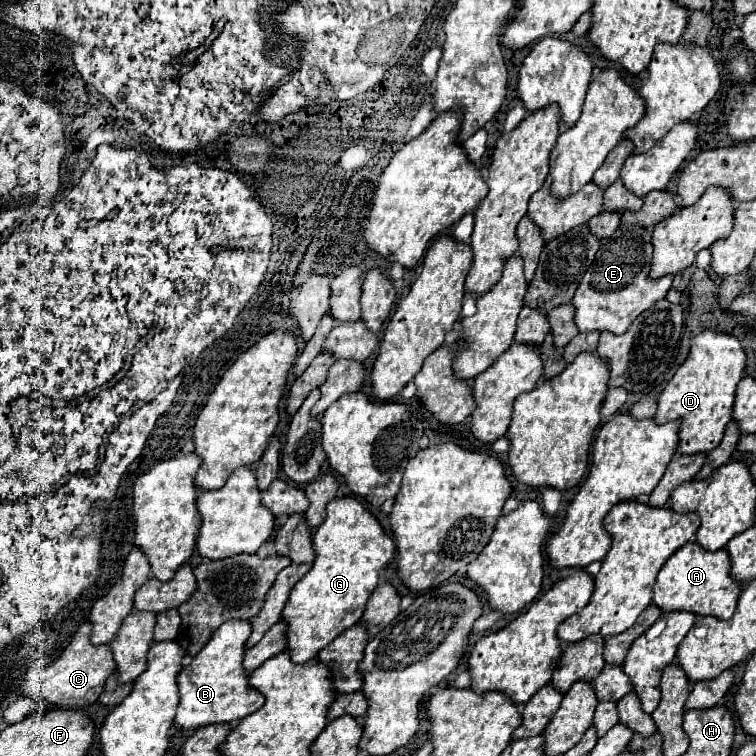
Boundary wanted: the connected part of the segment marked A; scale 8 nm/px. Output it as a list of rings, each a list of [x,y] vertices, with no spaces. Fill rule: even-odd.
[[[686,543],[660,569],[658,579],[654,583],[654,591],[652,591],[652,605],[656,605],[662,613],[690,611],[690,613],[702,615],[702,617],[714,615],[716,619],[730,619],[730,615],[734,615],[734,611],[736,611],[740,591],[742,591],[742,585],[730,577],[730,557],[724,549],[710,553],[710,551],[704,551],[698,543]]]

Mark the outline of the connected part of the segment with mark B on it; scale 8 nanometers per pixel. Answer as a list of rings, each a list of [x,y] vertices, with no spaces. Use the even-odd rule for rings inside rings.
[[[250,621],[222,623],[222,627],[218,627],[218,631],[210,637],[210,643],[206,643],[206,647],[192,657],[192,663],[178,673],[180,701],[174,715],[176,729],[188,731],[218,723],[232,725],[264,705],[262,693],[248,687],[248,677],[242,669],[242,657],[246,651],[244,643],[250,637],[250,631]]]

